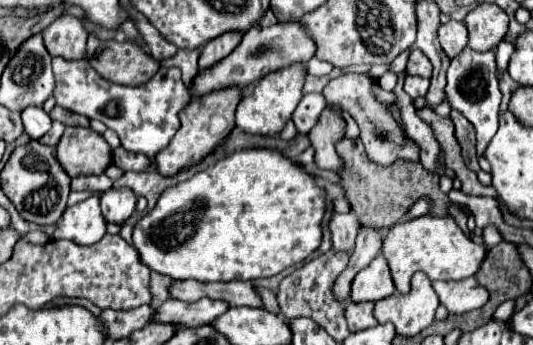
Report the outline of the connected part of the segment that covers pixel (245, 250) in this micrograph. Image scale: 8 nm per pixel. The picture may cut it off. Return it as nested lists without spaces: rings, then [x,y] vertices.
[[[243,149],[243,151],[237,151],[229,157],[219,159],[213,167],[207,167],[207,169],[195,173],[191,179],[165,189],[165,193],[161,193],[157,205],[135,223],[133,247],[137,249],[143,265],[147,265],[149,269],[153,269],[161,275],[167,275],[175,281],[185,281],[185,279],[195,279],[195,281],[249,281],[259,279],[259,277],[273,277],[273,275],[281,273],[283,269],[305,261],[319,247],[323,211],[325,211],[325,193],[323,193],[323,189],[293,159],[281,159],[281,155],[275,153],[275,151]]]

